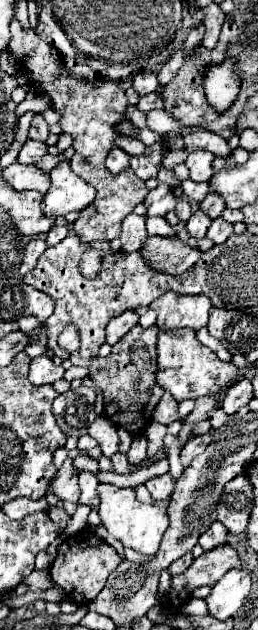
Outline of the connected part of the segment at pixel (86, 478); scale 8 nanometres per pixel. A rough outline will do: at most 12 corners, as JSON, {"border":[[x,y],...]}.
{"border":[[81,471],[79,503],[97,507],[97,477]]}

